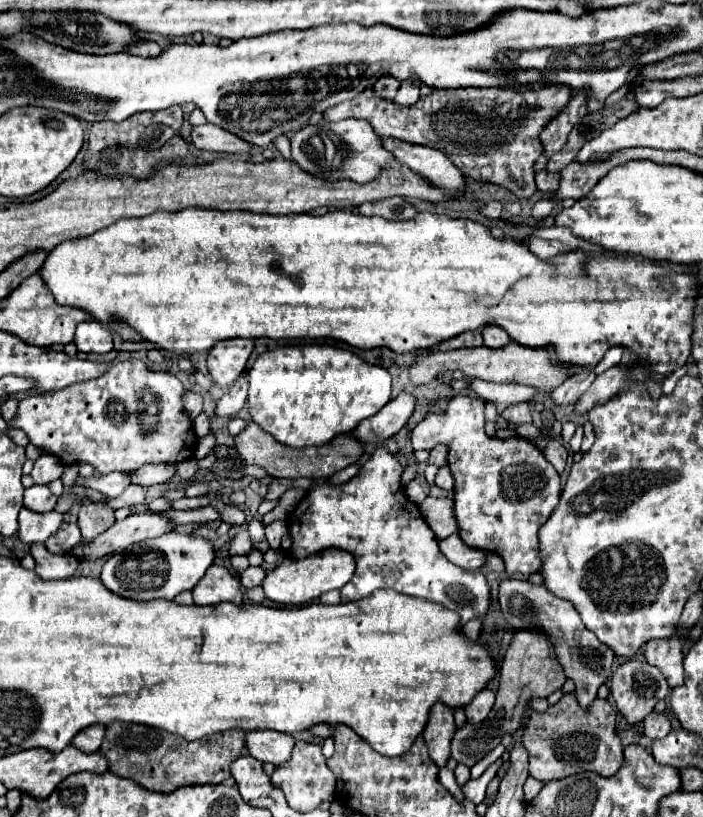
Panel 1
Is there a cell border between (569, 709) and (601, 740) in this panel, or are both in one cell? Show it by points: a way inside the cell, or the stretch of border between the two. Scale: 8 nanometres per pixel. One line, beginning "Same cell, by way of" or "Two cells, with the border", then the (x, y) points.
Same cell, by way of (587, 727)

